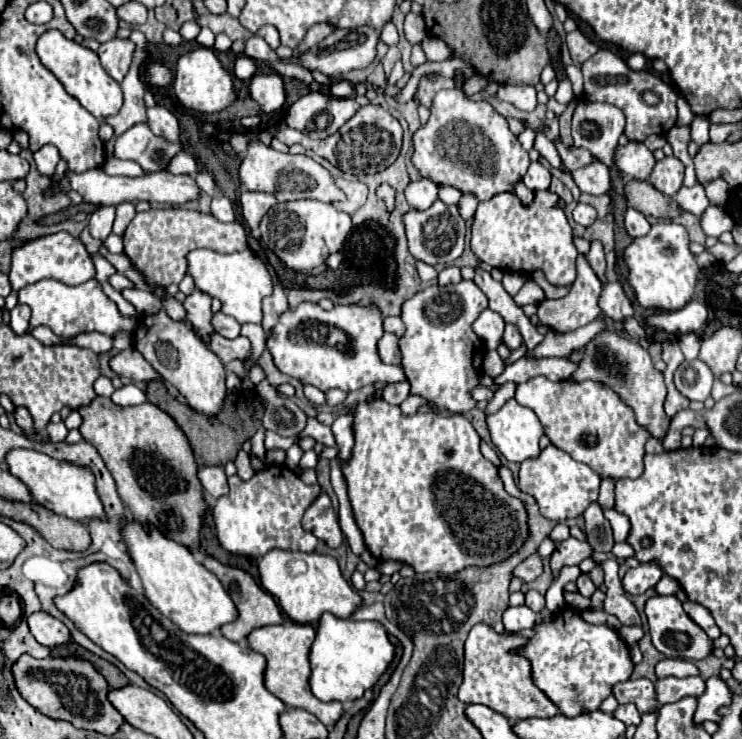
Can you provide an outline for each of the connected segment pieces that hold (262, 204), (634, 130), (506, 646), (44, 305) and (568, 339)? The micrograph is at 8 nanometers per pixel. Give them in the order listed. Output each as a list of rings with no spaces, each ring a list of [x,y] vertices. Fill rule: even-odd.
[[[241,192],[241,206],[243,206],[243,218],[247,220],[251,234],[259,236],[259,222],[267,214],[267,210],[277,204],[277,198],[267,192]]]
[[[599,50],[593,58],[589,58],[583,66],[585,76],[585,96],[591,102],[609,102],[623,110],[627,118],[625,134],[629,140],[645,140],[649,134],[667,134],[677,122],[677,90],[665,84],[659,76],[647,70],[631,70],[623,58],[613,54],[611,50]],[[647,94],[653,94],[655,102],[647,102]]]
[[[477,624],[469,632],[465,642],[465,668],[463,684],[459,688],[459,698],[465,704],[485,704],[495,712],[507,716],[511,722],[525,718],[549,718],[559,712],[559,708],[533,684],[531,666],[525,658],[513,656],[511,648],[525,644],[527,638],[515,634],[497,634],[487,624]]]
[[[39,280],[19,290],[19,302],[31,308],[29,330],[37,326],[49,326],[55,334],[61,334],[65,338],[73,338],[81,332],[101,332],[107,336],[115,336],[123,330],[127,334],[133,334],[133,328],[137,328],[139,322],[137,318],[123,316],[117,310],[117,304],[105,296],[97,280],[93,280],[93,292],[77,292],[75,286],[61,284],[59,280]]]
[[[601,316],[601,318],[593,320],[593,322],[589,322],[587,326],[581,326],[577,330],[573,330],[573,332],[549,330],[545,334],[545,340],[537,348],[527,350],[525,356],[529,356],[529,358],[567,358],[575,350],[585,346],[589,340],[593,340],[597,332],[603,330],[601,320],[607,320],[607,318]]]

